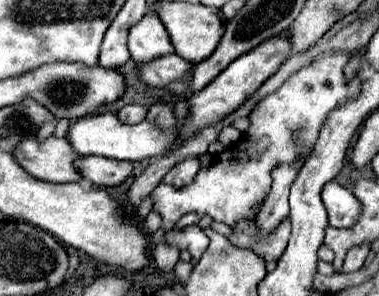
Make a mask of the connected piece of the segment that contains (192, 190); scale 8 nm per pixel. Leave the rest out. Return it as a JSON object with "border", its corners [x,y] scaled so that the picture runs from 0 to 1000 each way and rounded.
{"border":[[[900,169],[900,176],[852,176],[852,182],[842,182],[836,203],[826,203],[821,216],[810,216],[799,230],[789,230],[784,243],[773,243],[747,277],[741,297],[731,297],[726,311],[715,311],[710,324],[689,331],[673,351],[673,365],[657,385],[657,412],[662,419],[641,446],[636,473],[620,493],[609,493],[609,500],[588,507],[583,520],[562,527],[562,554],[530,568],[520,581],[520,595],[515,595],[515,608],[499,628],[462,635],[462,628],[420,622],[404,642],[404,676],[409,676],[404,703],[430,736],[425,764],[435,777],[451,777],[456,757],[478,730],[504,723],[504,716],[515,716],[520,730],[557,730],[562,743],[588,750],[588,757],[599,757],[609,770],[620,770],[620,757],[631,743],[662,743],[683,716],[683,703],[689,703],[689,689],[694,689],[694,676],[704,662],[704,642],[715,635],[715,581],[720,581],[720,568],[736,561],[736,554],[773,554],[778,541],[805,547],[821,527],[821,507],[831,500],[831,480],[842,466],[842,446],[847,446],[847,432],[852,432],[868,378],[879,378],[884,365],[905,358],[931,324],[947,324],[947,297],[953,297],[947,270],[942,264],[926,270],[905,243],[910,216],[926,196],[937,196],[942,182],[953,182],[953,176],[910,176],[910,169]]]}

